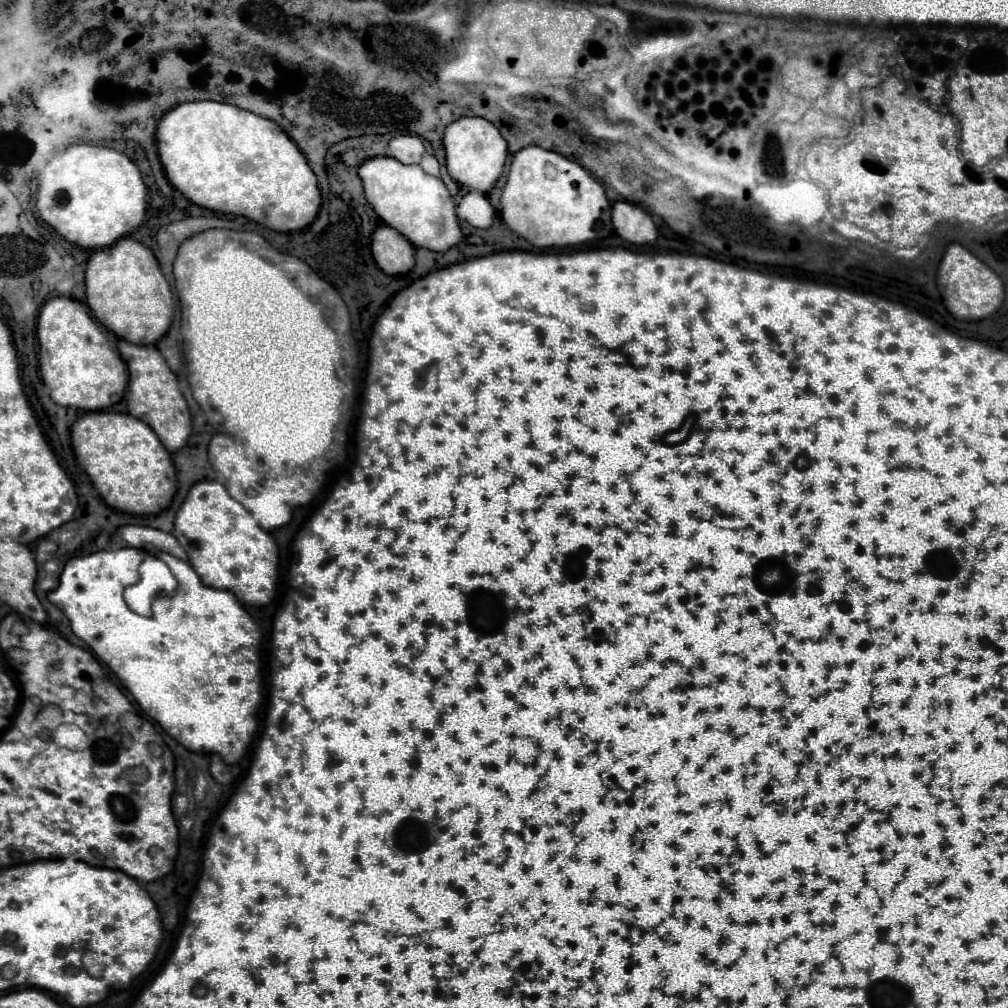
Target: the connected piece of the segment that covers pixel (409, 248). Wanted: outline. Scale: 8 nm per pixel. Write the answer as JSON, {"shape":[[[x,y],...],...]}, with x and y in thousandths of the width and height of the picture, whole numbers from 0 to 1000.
{"shape":[[[377,223],[371,229],[369,253],[385,273],[401,273],[411,265],[411,243],[385,223]]]}

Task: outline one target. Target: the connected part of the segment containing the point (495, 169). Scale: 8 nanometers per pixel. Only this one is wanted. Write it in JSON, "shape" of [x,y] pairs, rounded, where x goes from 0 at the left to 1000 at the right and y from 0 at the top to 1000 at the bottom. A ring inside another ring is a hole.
{"shape":[[[460,115],[446,122],[440,130],[440,148],[442,148],[442,166],[444,172],[458,184],[484,191],[492,178],[496,176],[502,162],[502,140],[496,130],[482,118],[475,115]]]}

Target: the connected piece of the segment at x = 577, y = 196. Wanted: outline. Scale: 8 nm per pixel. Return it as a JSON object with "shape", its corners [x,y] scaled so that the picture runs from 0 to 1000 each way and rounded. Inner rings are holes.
{"shape":[[[526,144],[516,148],[506,164],[504,180],[498,188],[496,195],[496,213],[498,219],[516,235],[526,239],[532,245],[562,245],[562,243],[575,243],[581,239],[599,237],[607,229],[607,215],[605,215],[605,199],[599,191],[599,186],[571,160],[565,160],[550,150],[538,148],[534,144]]]}

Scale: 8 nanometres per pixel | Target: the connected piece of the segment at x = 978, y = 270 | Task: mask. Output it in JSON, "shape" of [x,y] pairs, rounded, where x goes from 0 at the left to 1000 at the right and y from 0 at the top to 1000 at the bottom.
{"shape":[[[950,241],[940,243],[933,265],[931,265],[931,289],[937,297],[938,307],[948,314],[956,318],[968,318],[976,316],[982,311],[986,311],[994,299],[996,299],[996,281],[994,277],[970,255],[966,255],[960,247],[956,247]]]}

